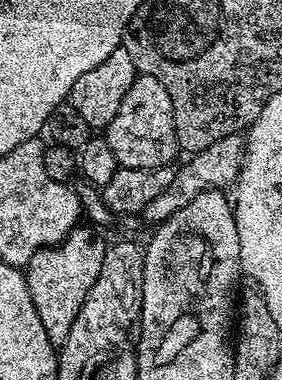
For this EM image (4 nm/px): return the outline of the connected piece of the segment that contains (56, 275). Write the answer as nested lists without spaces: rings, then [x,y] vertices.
[[[80,224],[65,236],[63,242],[56,246],[41,248],[25,267],[25,277],[29,296],[33,300],[33,308],[37,308],[37,316],[41,316],[41,324],[45,327],[45,336],[61,348],[67,342],[69,332],[73,328],[73,320],[77,320],[77,312],[81,312],[81,304],[89,296],[89,288],[97,284],[97,272],[101,272],[101,264],[105,260],[108,243],[90,225]]]

